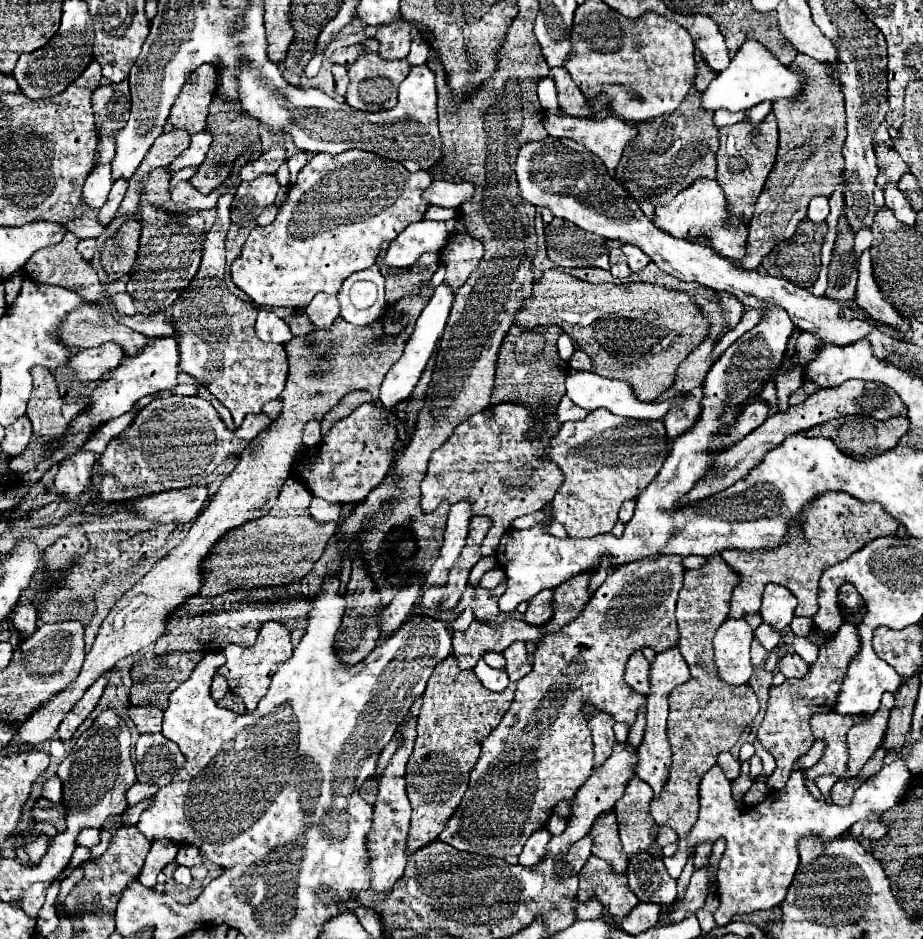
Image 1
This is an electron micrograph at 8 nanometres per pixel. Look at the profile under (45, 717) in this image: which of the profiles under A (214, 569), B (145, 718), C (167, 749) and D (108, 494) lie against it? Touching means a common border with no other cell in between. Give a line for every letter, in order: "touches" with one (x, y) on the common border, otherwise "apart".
A: touches (236, 527)
B: apart
C: apart
D: touches (255, 437)

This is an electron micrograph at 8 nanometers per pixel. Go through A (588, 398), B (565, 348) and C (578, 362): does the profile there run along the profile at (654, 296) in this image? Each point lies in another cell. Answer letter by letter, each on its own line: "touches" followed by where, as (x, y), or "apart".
A: touches (628, 383)
B: touches (570, 340)
C: touches (588, 357)

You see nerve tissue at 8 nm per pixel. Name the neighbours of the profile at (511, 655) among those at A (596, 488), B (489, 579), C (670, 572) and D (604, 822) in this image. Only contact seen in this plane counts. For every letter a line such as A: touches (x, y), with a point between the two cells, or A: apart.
A: apart
B: apart
C: touches (526, 674)
D: apart

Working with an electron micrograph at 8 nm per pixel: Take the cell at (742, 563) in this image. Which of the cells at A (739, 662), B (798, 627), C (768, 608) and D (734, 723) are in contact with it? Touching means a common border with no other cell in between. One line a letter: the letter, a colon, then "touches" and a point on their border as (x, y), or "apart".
A: touches (735, 618)
B: touches (802, 616)
C: touches (784, 587)
D: touches (735, 585)

